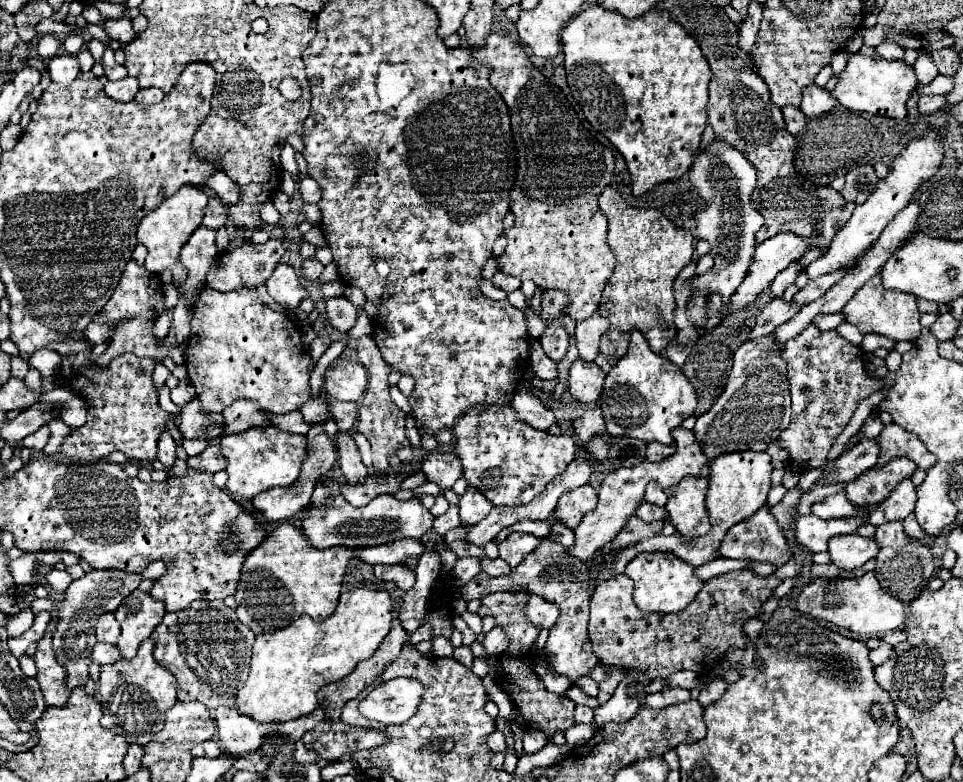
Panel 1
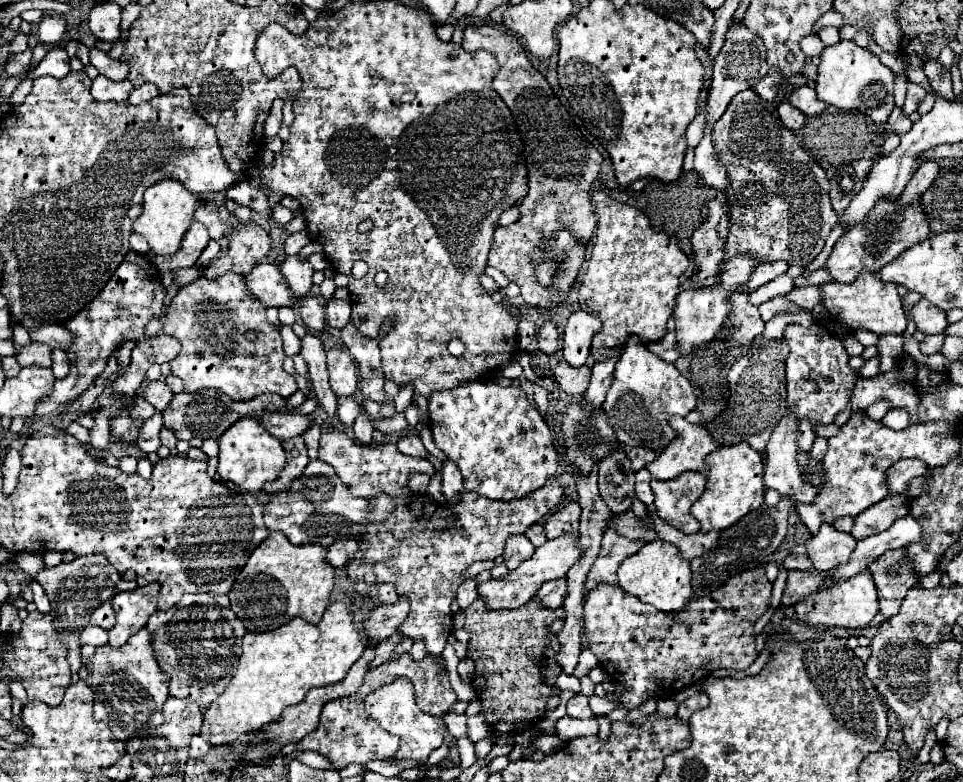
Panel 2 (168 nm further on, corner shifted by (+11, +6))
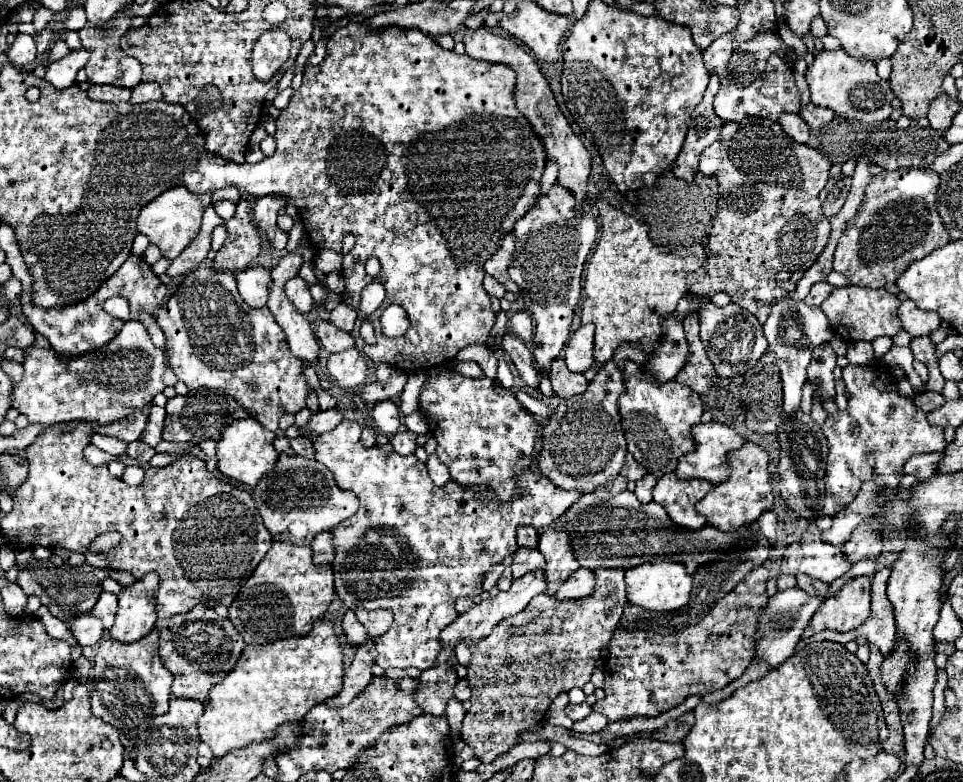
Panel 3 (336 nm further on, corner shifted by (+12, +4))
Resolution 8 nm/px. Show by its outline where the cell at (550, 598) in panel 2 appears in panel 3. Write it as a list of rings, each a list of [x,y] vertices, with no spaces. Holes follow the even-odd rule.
[[[577,569],[569,575],[563,583],[559,583],[559,589],[555,593],[555,599],[581,599],[593,593],[593,575],[589,569]]]

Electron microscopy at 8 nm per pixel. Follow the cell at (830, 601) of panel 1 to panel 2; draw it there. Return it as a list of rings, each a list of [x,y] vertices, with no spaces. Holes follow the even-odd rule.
[[[866,569],[864,573],[858,573],[844,583],[836,583],[832,591],[806,595],[798,605],[794,605],[794,611],[796,617],[806,625],[836,625],[846,629],[866,627],[878,613],[878,597],[876,597],[876,585],[872,581],[872,573],[868,573]]]

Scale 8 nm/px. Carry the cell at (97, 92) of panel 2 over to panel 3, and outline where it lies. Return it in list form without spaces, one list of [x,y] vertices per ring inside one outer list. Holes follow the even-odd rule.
[[[91,85],[87,89],[91,101],[107,101],[107,103],[121,103],[131,99],[131,89],[115,87],[115,85]]]

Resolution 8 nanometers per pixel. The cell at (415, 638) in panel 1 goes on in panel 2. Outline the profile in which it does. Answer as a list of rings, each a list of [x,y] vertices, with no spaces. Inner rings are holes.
[[[388,637],[388,641],[380,641],[380,643],[376,643],[376,647],[374,647],[374,661],[368,665],[368,669],[374,669],[374,667],[386,663],[388,657],[390,657],[390,653],[394,651],[396,645],[398,645],[396,637]]]

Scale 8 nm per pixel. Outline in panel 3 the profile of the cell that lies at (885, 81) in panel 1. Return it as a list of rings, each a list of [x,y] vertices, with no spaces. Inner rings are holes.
[[[821,51],[815,55],[815,61],[807,67],[805,75],[811,91],[811,103],[827,107],[841,117],[857,119],[863,123],[879,125],[889,119],[893,107],[893,91],[889,81],[881,79],[875,69],[875,61],[869,59],[855,59],[847,55],[847,51]]]

